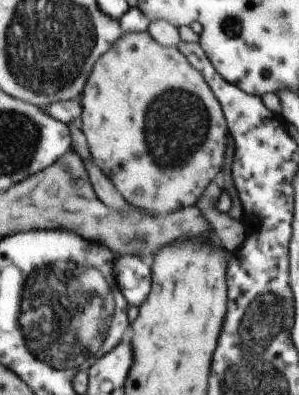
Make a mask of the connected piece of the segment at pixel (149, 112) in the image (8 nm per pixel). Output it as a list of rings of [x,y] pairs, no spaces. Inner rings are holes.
[[[148,31],[127,33],[119,39],[110,51],[104,53],[102,59],[95,64],[92,73],[92,81],[87,81],[86,87],[83,89],[83,96],[80,98],[82,104],[82,128],[88,144],[91,159],[96,161],[96,165],[104,171],[104,175],[111,179],[120,195],[129,203],[130,206],[140,209],[152,215],[166,215],[194,205],[198,201],[198,197],[204,193],[204,189],[208,187],[210,181],[214,181],[214,177],[220,173],[222,169],[222,161],[224,161],[224,147],[226,147],[226,135],[228,128],[226,127],[226,115],[222,115],[220,109],[221,102],[216,93],[211,89],[206,78],[200,73],[190,59],[177,46],[167,47],[160,45]]]

